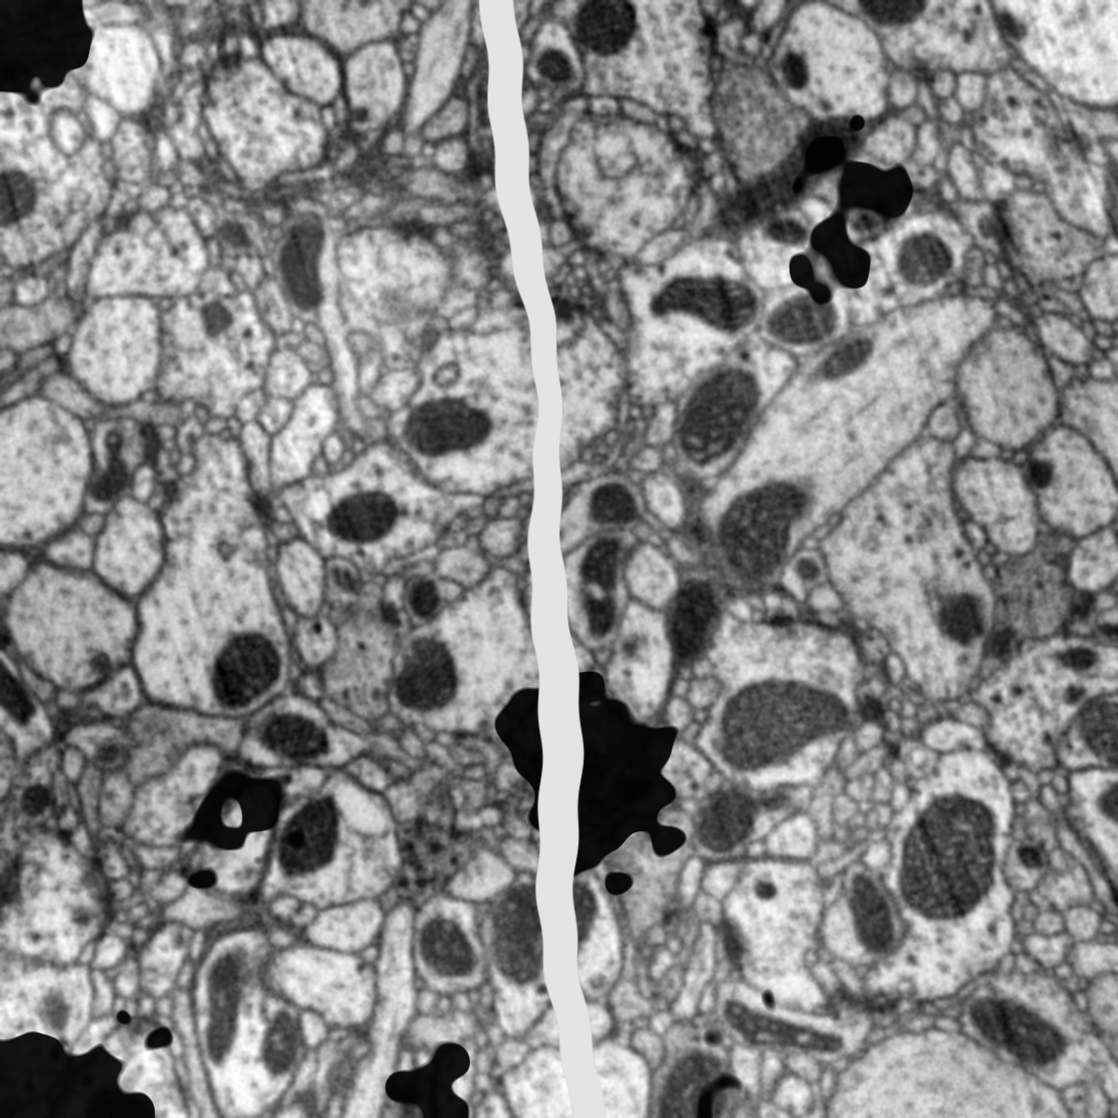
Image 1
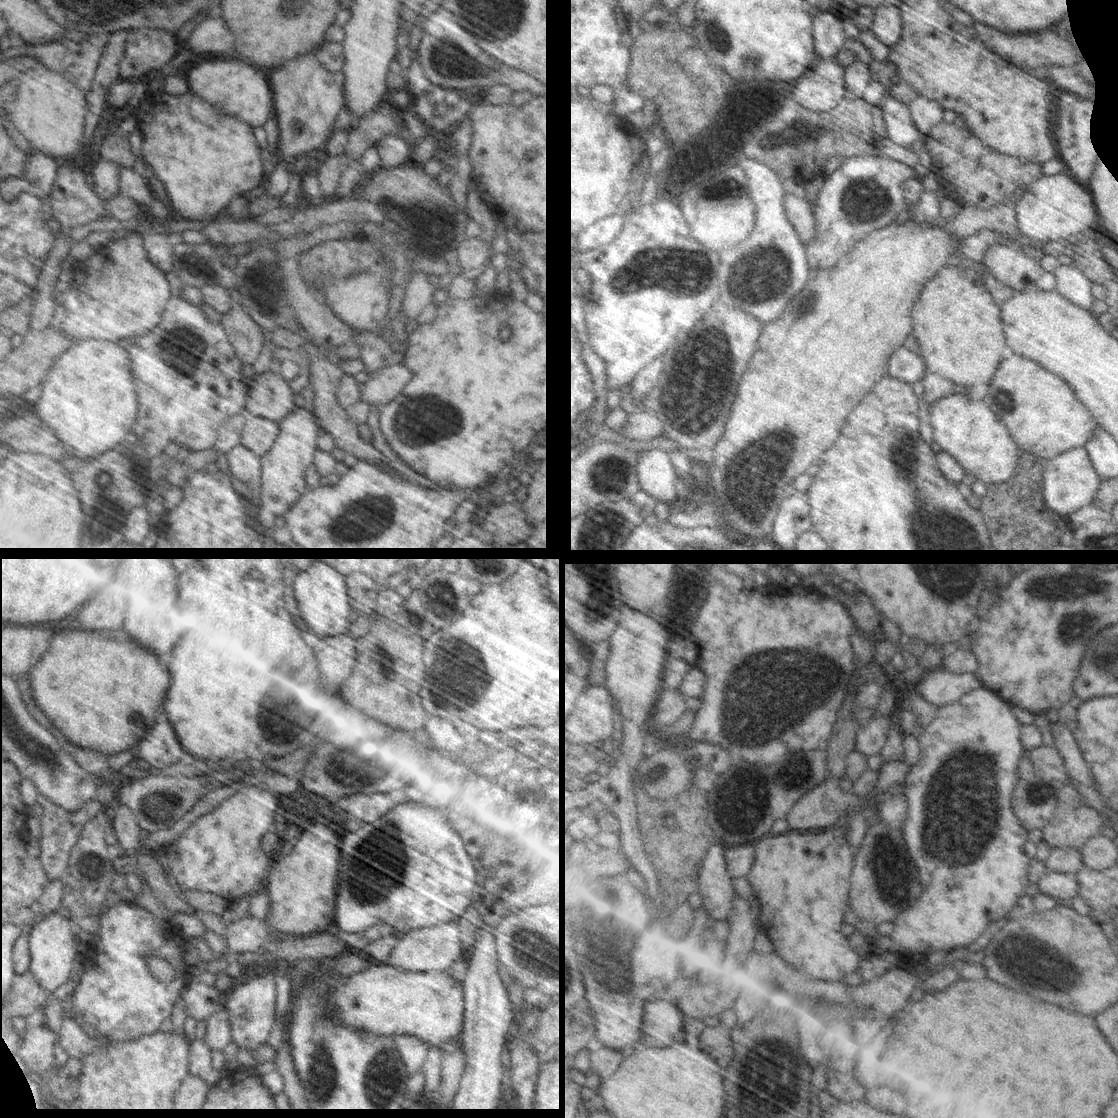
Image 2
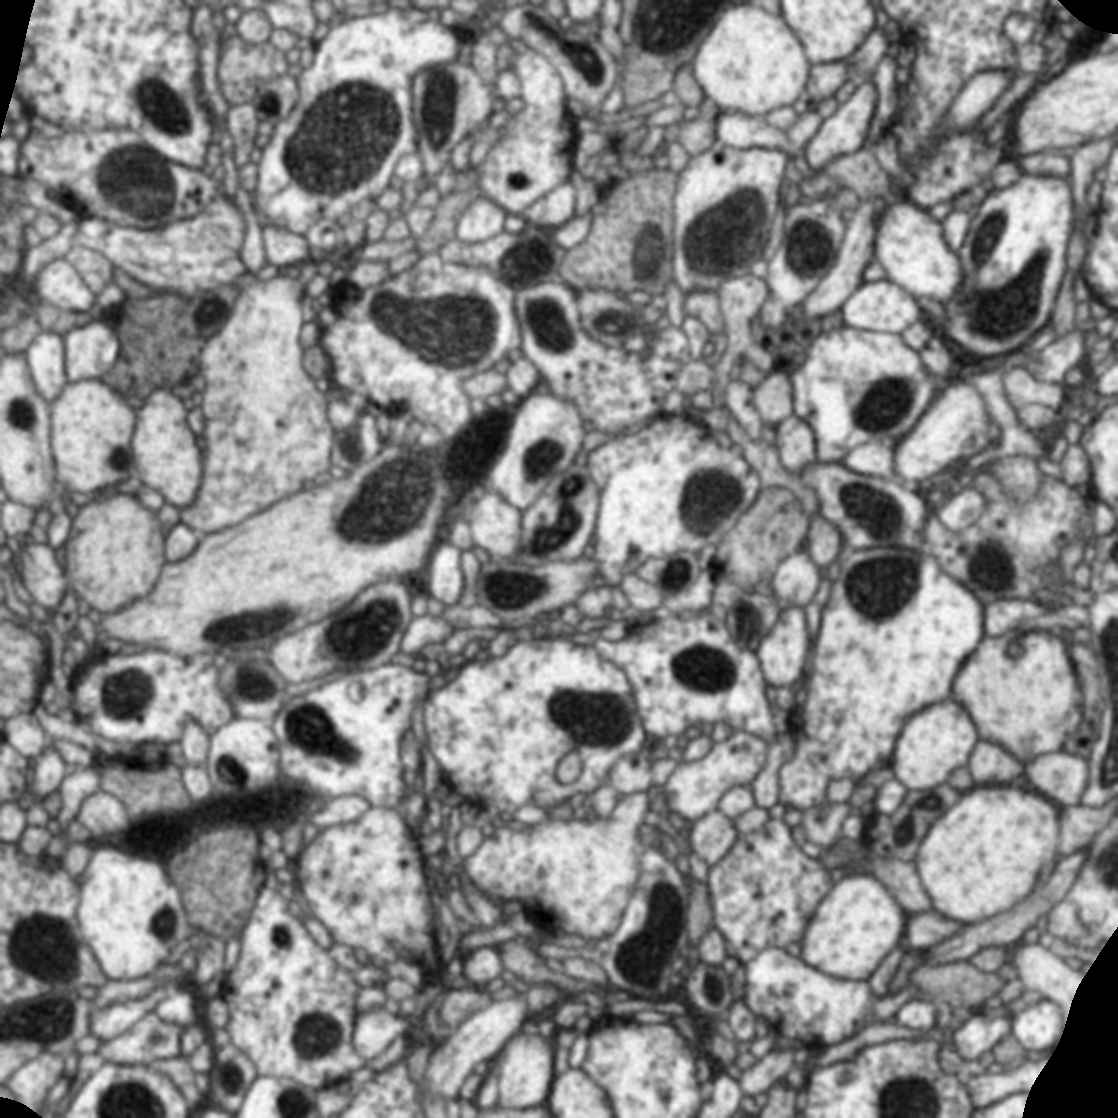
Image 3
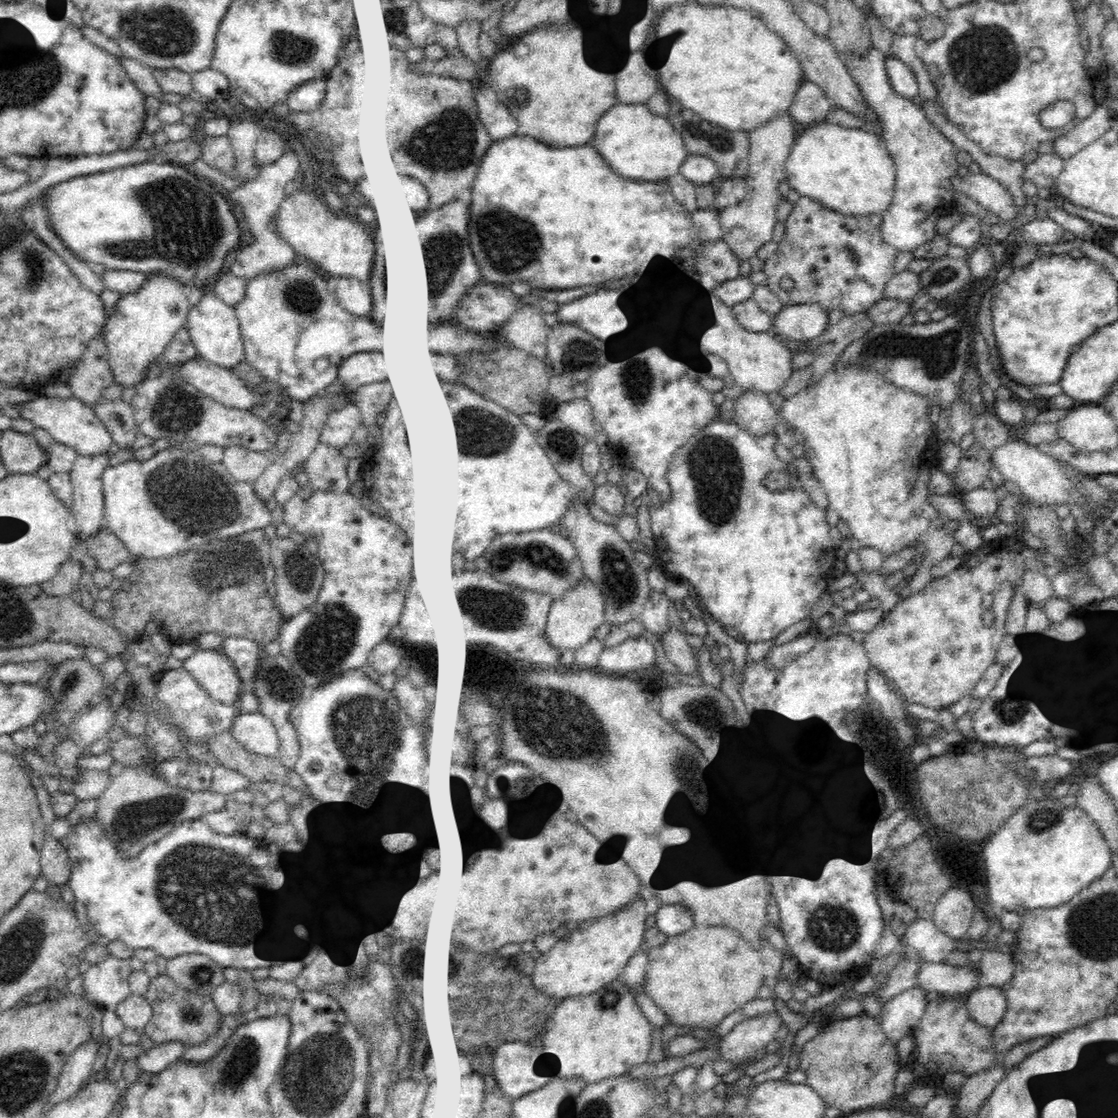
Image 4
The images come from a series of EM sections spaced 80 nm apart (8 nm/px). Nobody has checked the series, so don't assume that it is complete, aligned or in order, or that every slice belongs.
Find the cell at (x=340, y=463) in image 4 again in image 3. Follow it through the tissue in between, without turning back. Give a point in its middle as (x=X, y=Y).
(x=694, y=377)

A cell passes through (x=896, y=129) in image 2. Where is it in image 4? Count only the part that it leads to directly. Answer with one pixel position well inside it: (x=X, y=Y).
(x=933, y=977)

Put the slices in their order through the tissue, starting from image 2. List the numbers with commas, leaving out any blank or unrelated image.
2, 1, 3, 4

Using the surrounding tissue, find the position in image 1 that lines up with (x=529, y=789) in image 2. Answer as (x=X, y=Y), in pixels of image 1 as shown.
(x=482, y=799)

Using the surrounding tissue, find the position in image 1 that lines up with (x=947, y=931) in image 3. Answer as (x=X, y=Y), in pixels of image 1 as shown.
(x=32, y=377)

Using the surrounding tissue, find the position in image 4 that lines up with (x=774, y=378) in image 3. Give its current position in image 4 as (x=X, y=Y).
(x=304, y=411)

